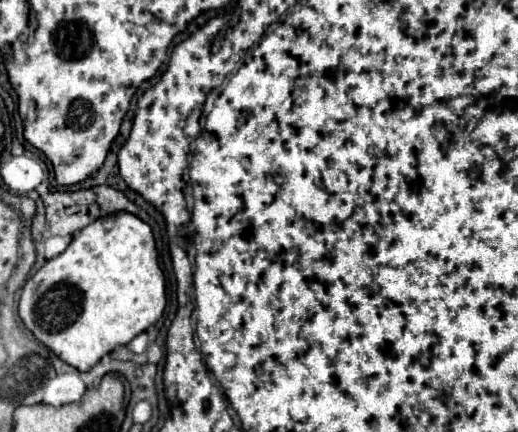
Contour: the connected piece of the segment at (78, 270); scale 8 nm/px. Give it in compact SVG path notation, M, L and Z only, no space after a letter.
M130 212L102 216L80 230L70 246L30 276L20 296L20 318L32 334L46 344L60 360L78 368L92 370L100 358L120 344L128 344L134 336L162 318L166 308L166 280L158 264L156 240L152 228Z

